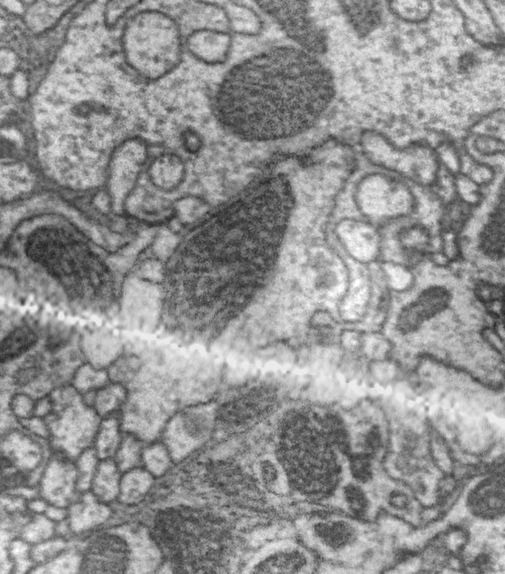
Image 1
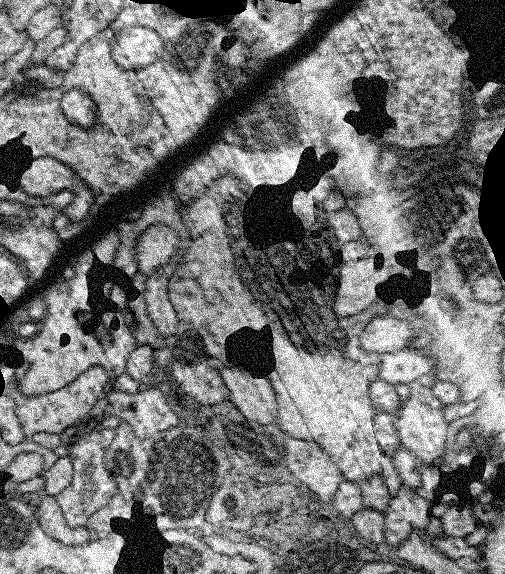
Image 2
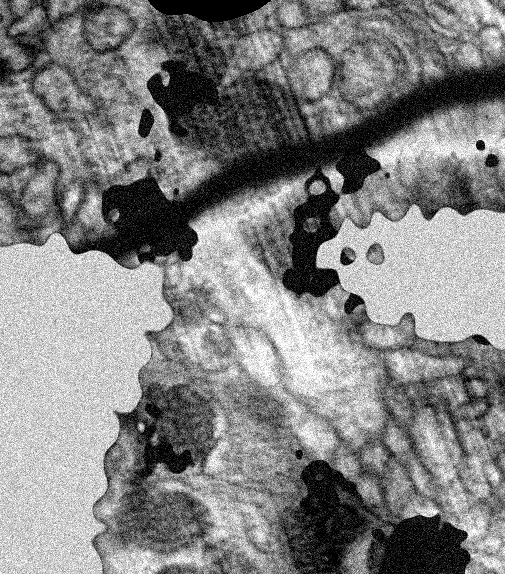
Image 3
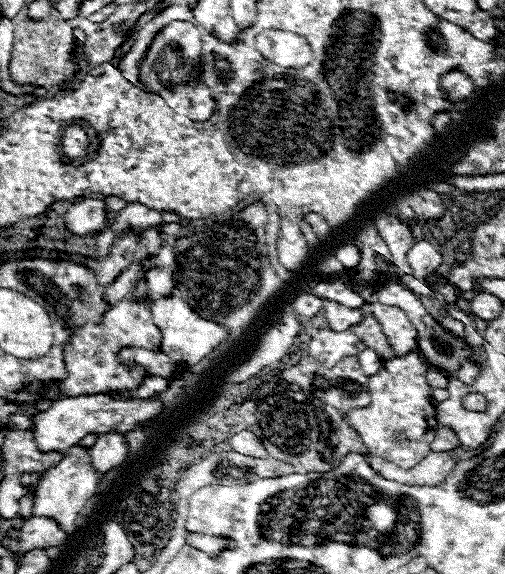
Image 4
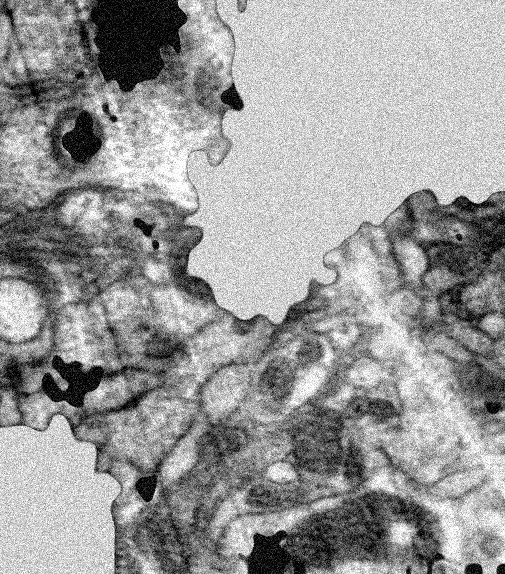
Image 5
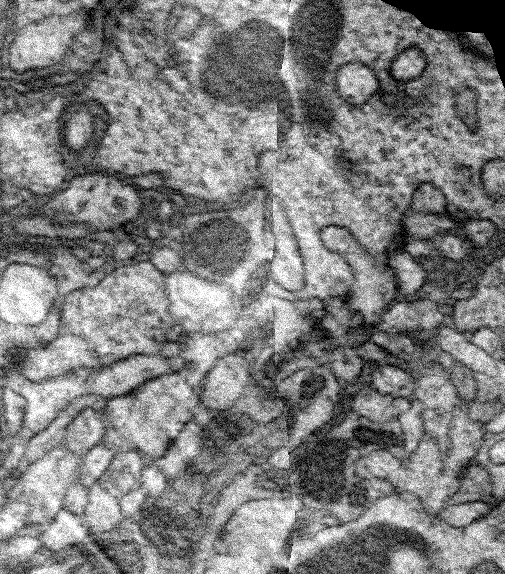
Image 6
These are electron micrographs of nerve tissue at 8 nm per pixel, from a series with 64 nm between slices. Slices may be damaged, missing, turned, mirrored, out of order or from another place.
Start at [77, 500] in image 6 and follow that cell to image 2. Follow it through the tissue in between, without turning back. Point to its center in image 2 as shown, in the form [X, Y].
[408, 467]

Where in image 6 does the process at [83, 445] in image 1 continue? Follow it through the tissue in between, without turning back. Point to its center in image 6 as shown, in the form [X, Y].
[43, 485]

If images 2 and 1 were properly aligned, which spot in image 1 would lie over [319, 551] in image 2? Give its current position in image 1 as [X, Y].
[183, 518]

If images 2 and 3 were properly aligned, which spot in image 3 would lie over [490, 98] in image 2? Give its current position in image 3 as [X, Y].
[486, 107]

